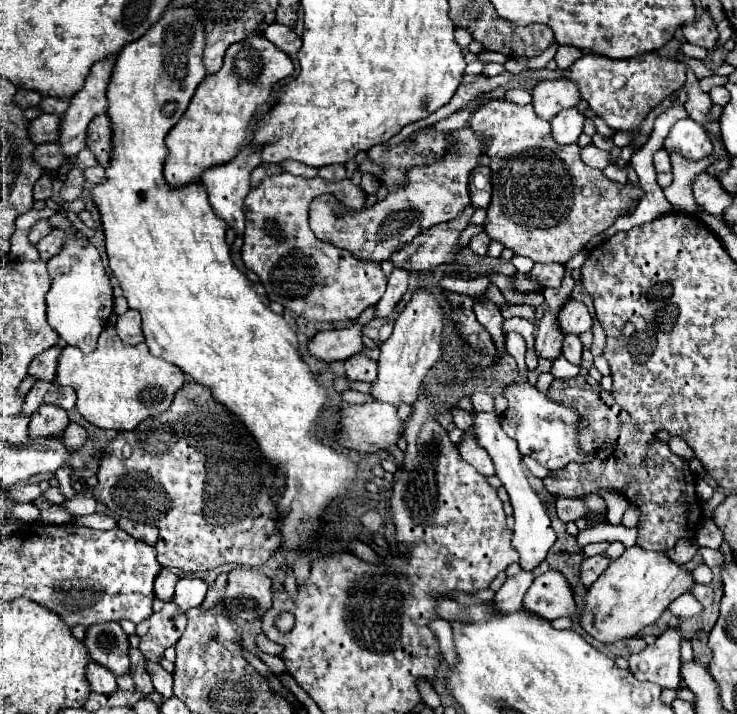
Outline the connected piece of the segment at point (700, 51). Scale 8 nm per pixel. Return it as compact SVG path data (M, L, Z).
M688 42L682 43L680 52L682 52L682 54L684 54L684 56L686 55L690 58L695 58L695 59L700 59L700 60L705 59L707 56L706 49L693 45L693 44L690 44Z

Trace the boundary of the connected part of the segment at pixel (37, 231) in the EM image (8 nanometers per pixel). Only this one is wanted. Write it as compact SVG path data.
M40 220L40 222L36 222L34 226L32 226L32 230L30 230L30 236L28 236L28 240L30 240L30 244L38 244L38 240L40 238L44 238L48 232L50 232L52 228L50 228L50 224L48 224L48 220Z

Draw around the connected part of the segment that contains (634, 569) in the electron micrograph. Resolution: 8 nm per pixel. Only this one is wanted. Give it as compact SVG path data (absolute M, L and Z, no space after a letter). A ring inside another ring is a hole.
M638 544L624 550L602 576L588 588L580 624L588 634L600 642L618 642L638 636L642 628L654 624L672 600L688 592L694 586L692 570L684 564L670 560L662 550L642 550Z

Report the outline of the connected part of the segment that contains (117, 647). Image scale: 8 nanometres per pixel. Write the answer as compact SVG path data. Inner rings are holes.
M118 622L94 624L86 632L86 646L90 658L114 672L116 676L130 674L130 660L128 660L128 636L122 632Z

